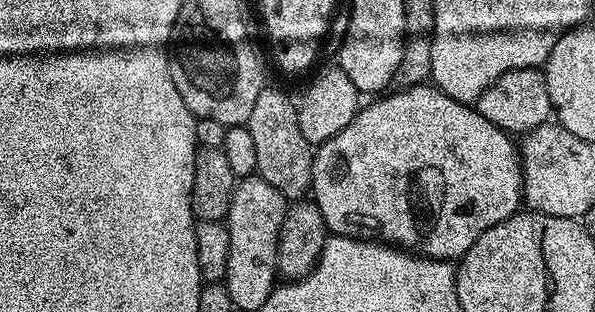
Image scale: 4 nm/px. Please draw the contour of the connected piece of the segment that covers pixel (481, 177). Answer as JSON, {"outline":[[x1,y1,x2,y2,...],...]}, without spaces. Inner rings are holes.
{"outline":[[431,83,415,85,409,89,400,89,396,93,377,96,363,106,334,139,324,141,315,150,312,159,312,188,311,196,316,206,322,211,322,219,328,225,329,234,337,237,359,237,361,239,375,239,383,244,399,247,407,252,415,253,421,257,432,257,436,261,455,262,464,256,470,247,490,227,502,223,508,217,513,217,521,208,522,194,524,192,524,173,520,170,520,151,517,142,505,133,490,119,480,114,479,108,472,105,463,105,458,99,446,95]]}

